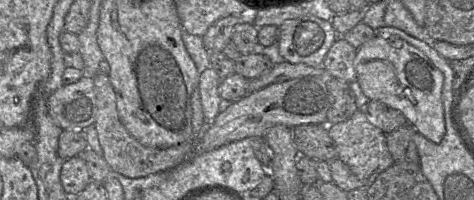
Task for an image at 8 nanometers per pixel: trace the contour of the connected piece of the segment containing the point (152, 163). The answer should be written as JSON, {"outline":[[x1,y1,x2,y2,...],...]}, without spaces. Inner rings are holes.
{"outline":[[98,73,93,77,93,81,97,107,93,126,98,134,99,143,102,148,102,157,113,172,117,172,128,178,145,177,175,168,193,154,195,143,199,140,206,128,206,120,202,110,198,86,195,86,191,95,191,139,167,148,155,148,142,145,127,131,120,121,116,107,115,92,108,75]]}

